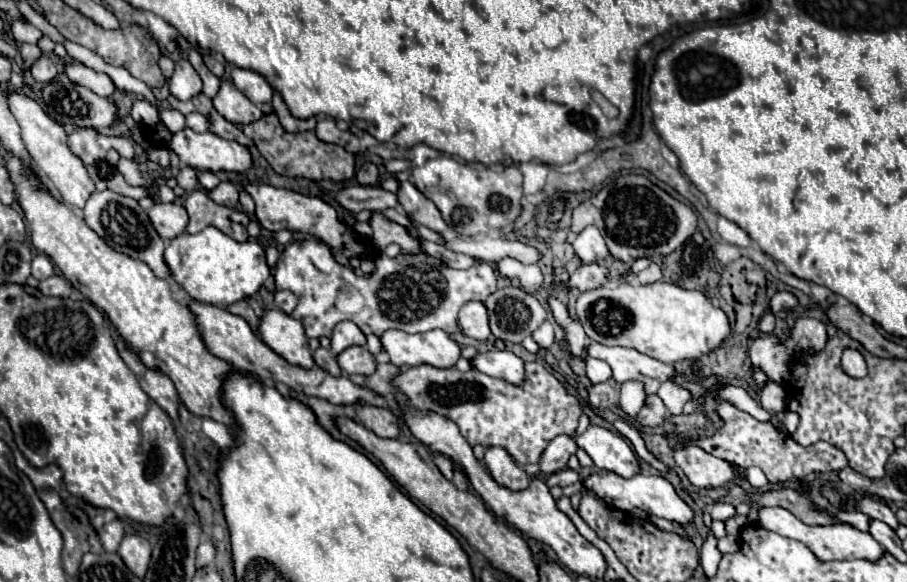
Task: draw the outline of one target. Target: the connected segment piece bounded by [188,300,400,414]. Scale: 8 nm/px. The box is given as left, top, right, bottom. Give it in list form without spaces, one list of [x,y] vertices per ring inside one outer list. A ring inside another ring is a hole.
[[[190,300],[188,302],[188,308],[190,312],[196,316],[196,324],[198,324],[198,332],[200,332],[200,338],[204,340],[206,348],[210,354],[226,360],[228,364],[232,364],[234,368],[238,370],[244,370],[244,372],[252,372],[254,376],[262,378],[264,382],[282,382],[286,384],[288,388],[292,388],[294,392],[304,392],[308,396],[318,396],[318,398],[324,398],[332,404],[354,404],[354,402],[366,402],[366,404],[376,404],[376,406],[384,406],[384,408],[390,408],[394,414],[398,414],[398,404],[396,400],[390,400],[390,398],[380,398],[376,392],[368,390],[368,388],[360,388],[358,384],[350,382],[348,378],[340,376],[340,378],[334,378],[330,376],[326,370],[314,366],[312,370],[304,370],[300,366],[292,366],[288,364],[282,356],[278,356],[272,348],[268,348],[254,332],[252,328],[248,326],[248,322],[242,318],[242,316],[236,316],[220,306],[214,306],[214,304],[202,304],[198,300]]]

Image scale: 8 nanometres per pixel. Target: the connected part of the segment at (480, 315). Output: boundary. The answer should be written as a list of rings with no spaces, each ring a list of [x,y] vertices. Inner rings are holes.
[[[482,302],[464,304],[458,316],[458,326],[466,336],[474,340],[486,340],[492,334],[488,326],[488,312]]]

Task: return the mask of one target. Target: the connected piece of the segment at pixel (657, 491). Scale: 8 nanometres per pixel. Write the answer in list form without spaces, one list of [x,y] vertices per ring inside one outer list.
[[[600,472],[600,474],[592,474],[592,476],[584,478],[584,484],[586,484],[588,490],[592,490],[604,502],[612,502],[618,510],[624,510],[624,512],[630,512],[632,508],[640,508],[640,510],[648,512],[650,516],[666,518],[666,520],[678,522],[682,526],[686,526],[694,520],[694,510],[676,494],[674,486],[664,476],[638,474],[638,476],[626,480],[626,478],[616,476],[612,472]]]

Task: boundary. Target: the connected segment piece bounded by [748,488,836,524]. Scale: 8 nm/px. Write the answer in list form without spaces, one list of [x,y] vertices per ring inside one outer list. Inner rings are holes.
[[[780,488],[780,490],[772,490],[772,492],[754,492],[750,498],[748,520],[750,522],[758,520],[758,510],[766,508],[766,506],[786,508],[804,524],[834,524],[836,522],[828,512],[814,510],[814,502],[806,494],[802,494],[794,488]]]

